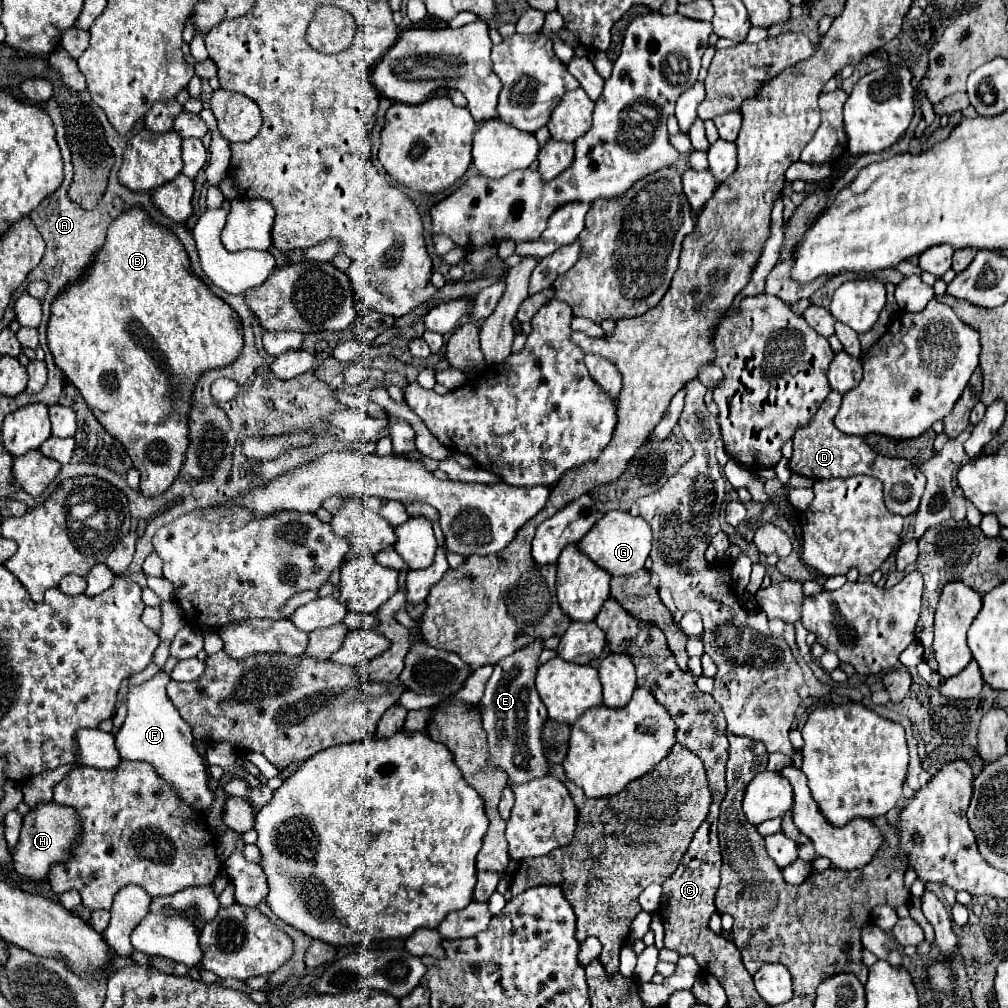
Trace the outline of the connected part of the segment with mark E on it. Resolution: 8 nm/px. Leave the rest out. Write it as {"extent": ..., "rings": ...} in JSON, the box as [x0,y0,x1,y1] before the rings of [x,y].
{"extent":[476,638,548,784],"rings":[[[542,638],[522,646],[514,654],[502,658],[494,666],[494,672],[486,684],[484,696],[476,706],[482,718],[482,726],[486,730],[486,752],[494,766],[506,772],[508,784],[530,782],[536,778],[548,776],[548,758],[544,758],[542,750],[542,726],[548,718],[546,706],[538,696],[536,690],[536,672],[538,672],[538,658],[542,652]]]}

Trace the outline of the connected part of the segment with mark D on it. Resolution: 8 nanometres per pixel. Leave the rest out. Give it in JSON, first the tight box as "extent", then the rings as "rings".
{"extent":[790,390,926,516],"rings":[[[832,390],[828,394],[828,398],[822,402],[822,406],[818,408],[818,412],[812,416],[812,422],[796,428],[794,438],[792,438],[794,456],[790,458],[790,470],[794,474],[798,472],[800,476],[806,476],[812,480],[838,478],[838,476],[846,478],[846,476],[854,476],[854,474],[874,476],[874,478],[882,480],[882,484],[884,484],[884,500],[886,500],[888,510],[898,516],[912,516],[918,510],[918,502],[920,502],[924,486],[926,486],[924,474],[914,464],[904,466],[904,462],[910,462],[906,458],[880,456],[864,442],[864,438],[842,434],[834,426],[834,416],[840,410],[840,402],[842,402],[842,394]]]}

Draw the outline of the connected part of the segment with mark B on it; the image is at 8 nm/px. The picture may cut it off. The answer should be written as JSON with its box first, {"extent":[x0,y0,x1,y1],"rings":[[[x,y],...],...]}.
{"extent":[48,206,244,496],"rings":[[[134,206],[134,210],[126,210],[126,214],[120,214],[110,224],[110,230],[106,232],[106,242],[98,250],[92,266],[84,272],[84,276],[78,278],[78,282],[72,282],[70,286],[66,286],[66,290],[60,290],[60,294],[52,302],[52,312],[50,312],[50,320],[48,320],[48,346],[50,346],[50,352],[54,356],[56,366],[80,390],[82,398],[90,406],[96,420],[114,438],[118,438],[122,442],[122,446],[126,448],[126,452],[130,454],[134,468],[140,472],[140,492],[144,496],[156,496],[156,494],[162,494],[170,488],[170,484],[174,482],[174,478],[178,476],[178,472],[182,468],[184,452],[188,446],[188,410],[190,410],[192,390],[194,390],[196,380],[206,370],[232,364],[238,358],[244,344],[242,344],[240,318],[234,314],[234,310],[226,302],[222,302],[218,296],[214,296],[208,290],[208,286],[190,270],[190,258],[188,258],[182,242],[178,242],[176,234],[172,230],[168,230],[166,226],[156,224],[148,216],[146,210],[138,210],[138,206]]]}

